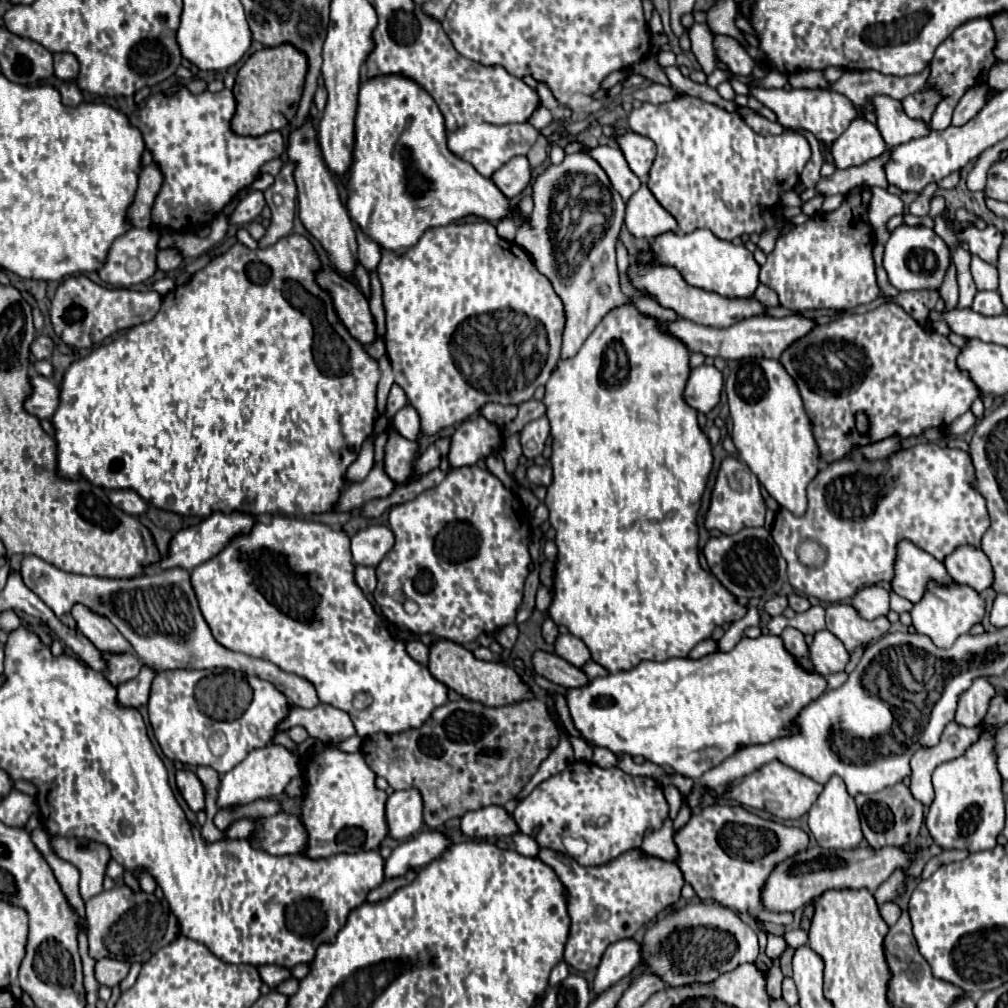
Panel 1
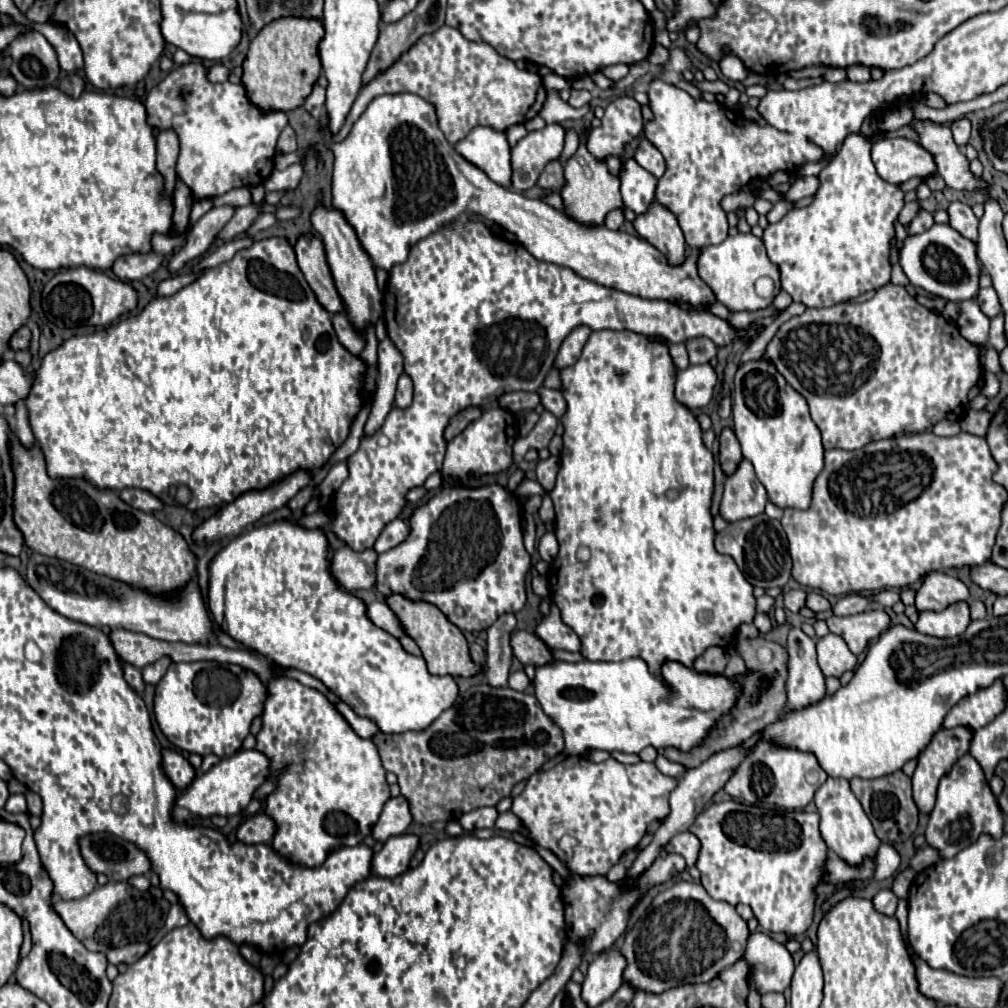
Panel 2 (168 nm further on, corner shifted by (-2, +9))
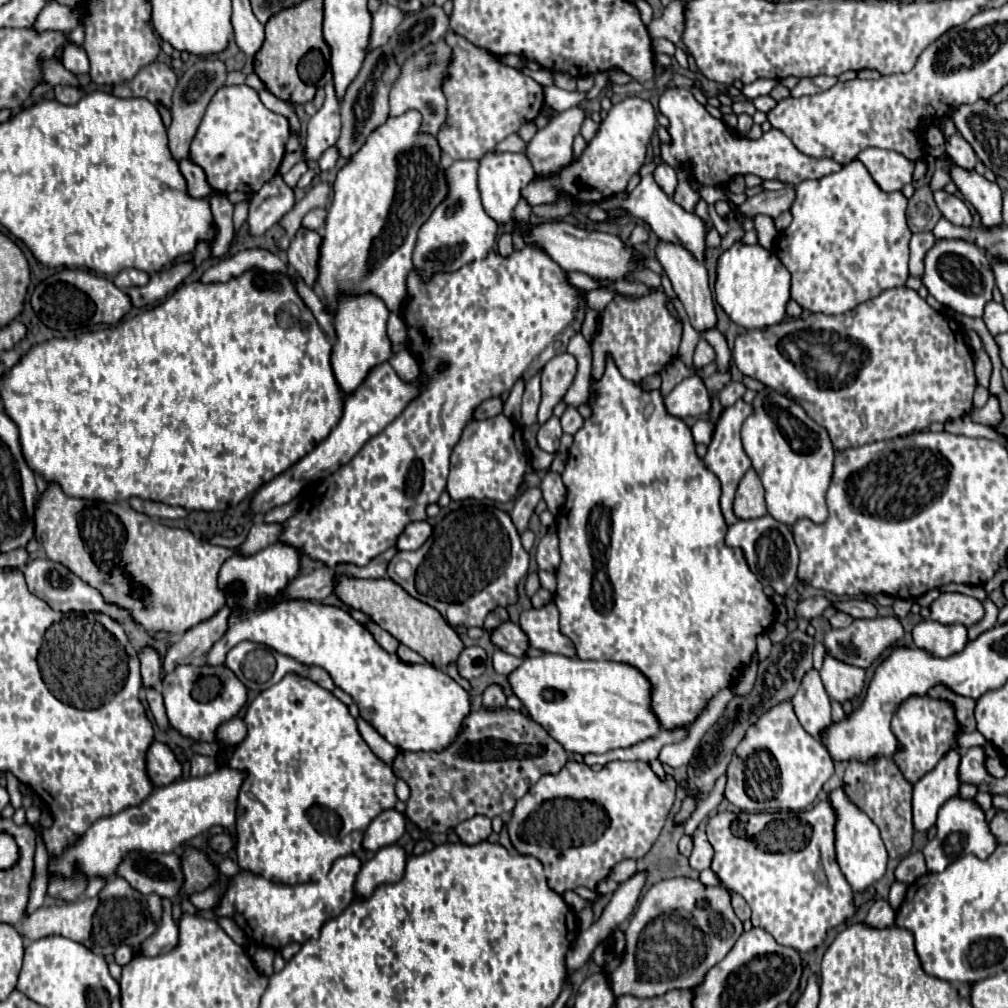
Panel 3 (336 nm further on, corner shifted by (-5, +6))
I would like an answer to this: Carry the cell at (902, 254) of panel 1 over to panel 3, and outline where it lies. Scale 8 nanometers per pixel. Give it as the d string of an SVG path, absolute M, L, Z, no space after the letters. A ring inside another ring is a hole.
M938 239L924 257L922 283L940 305L956 313L982 317L984 305L992 299L994 275L988 257L974 243L964 243L964 239Z

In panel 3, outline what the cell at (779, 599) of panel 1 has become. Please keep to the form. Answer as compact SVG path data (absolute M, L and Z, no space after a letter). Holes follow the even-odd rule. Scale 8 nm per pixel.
M812 597L812 599L800 599L796 603L796 617L798 619L814 619L820 617L824 609L830 607L830 601L826 597Z

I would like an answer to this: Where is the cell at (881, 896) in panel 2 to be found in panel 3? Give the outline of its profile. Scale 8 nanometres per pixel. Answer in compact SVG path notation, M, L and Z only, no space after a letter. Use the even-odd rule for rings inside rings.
M880 899L870 907L866 923L872 925L872 927L880 927L880 929L890 927L890 925L896 923L896 913L894 913L894 909L890 907L890 903L886 899Z

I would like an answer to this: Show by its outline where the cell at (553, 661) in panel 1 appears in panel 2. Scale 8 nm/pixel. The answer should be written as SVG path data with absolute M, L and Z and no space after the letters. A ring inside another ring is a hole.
M515 630L511 634L511 648L515 658L525 666L541 666L541 664L549 664L553 662L553 656L549 652L549 648L531 632L523 632L523 630Z

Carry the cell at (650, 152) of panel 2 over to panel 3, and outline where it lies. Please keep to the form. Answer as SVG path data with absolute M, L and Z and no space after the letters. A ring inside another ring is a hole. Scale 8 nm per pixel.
M660 163L660 165L656 165L656 169L654 169L652 175L654 175L656 183L660 185L660 189L662 189L666 195L672 197L674 189L676 189L676 183L678 183L678 179L676 179L676 171L674 171L670 165Z

